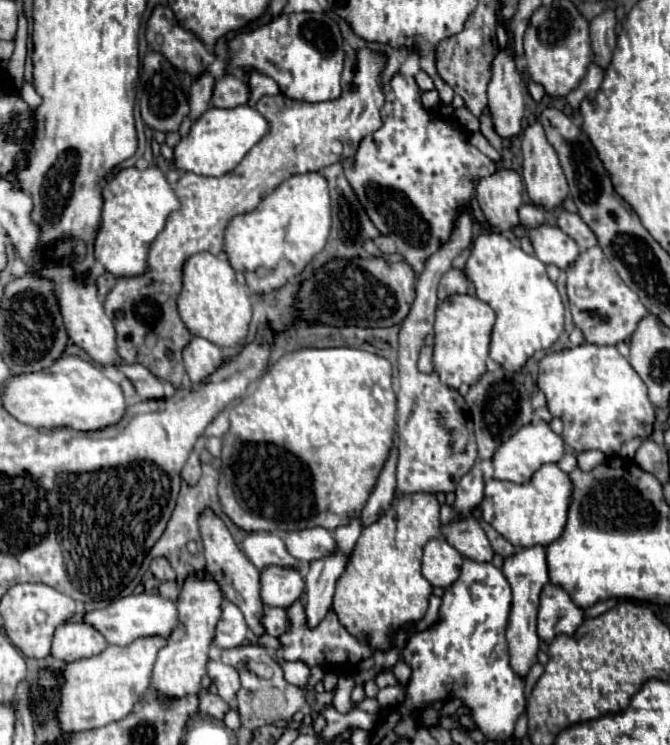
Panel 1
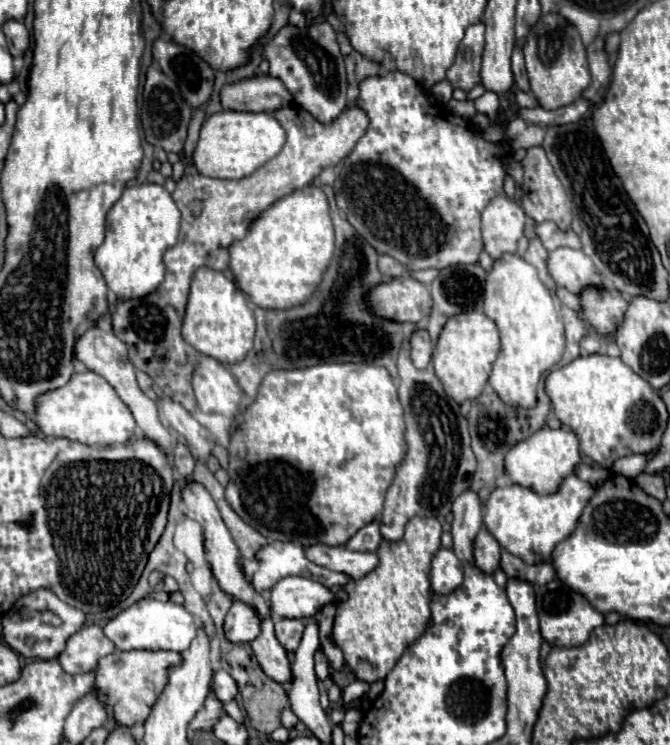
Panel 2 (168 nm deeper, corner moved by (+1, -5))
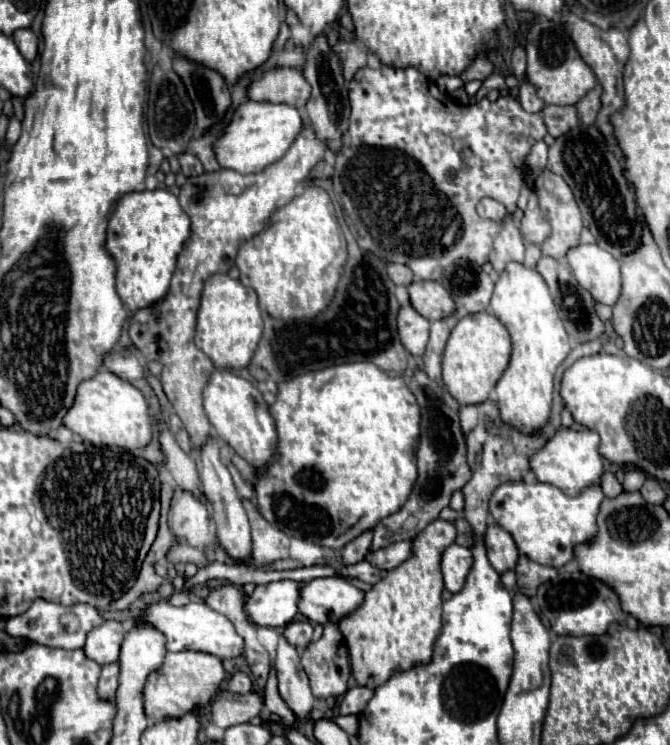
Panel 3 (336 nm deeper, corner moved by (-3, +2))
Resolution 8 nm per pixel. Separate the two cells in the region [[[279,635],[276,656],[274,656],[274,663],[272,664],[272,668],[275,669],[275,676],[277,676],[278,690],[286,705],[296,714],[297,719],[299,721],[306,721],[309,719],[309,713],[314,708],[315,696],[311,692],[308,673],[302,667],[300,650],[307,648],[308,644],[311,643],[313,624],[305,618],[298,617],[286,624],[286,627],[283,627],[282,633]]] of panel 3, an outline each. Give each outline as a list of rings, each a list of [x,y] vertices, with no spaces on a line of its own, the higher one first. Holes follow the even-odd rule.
[[[298,617],[286,624],[286,627],[282,629],[282,633],[291,646],[301,650],[307,648],[308,644],[311,643],[313,624],[305,618]]]
[[[280,633],[272,668],[277,676],[278,690],[286,705],[294,711],[299,721],[309,719],[315,696],[312,695],[308,673],[302,667],[301,651],[291,646]]]

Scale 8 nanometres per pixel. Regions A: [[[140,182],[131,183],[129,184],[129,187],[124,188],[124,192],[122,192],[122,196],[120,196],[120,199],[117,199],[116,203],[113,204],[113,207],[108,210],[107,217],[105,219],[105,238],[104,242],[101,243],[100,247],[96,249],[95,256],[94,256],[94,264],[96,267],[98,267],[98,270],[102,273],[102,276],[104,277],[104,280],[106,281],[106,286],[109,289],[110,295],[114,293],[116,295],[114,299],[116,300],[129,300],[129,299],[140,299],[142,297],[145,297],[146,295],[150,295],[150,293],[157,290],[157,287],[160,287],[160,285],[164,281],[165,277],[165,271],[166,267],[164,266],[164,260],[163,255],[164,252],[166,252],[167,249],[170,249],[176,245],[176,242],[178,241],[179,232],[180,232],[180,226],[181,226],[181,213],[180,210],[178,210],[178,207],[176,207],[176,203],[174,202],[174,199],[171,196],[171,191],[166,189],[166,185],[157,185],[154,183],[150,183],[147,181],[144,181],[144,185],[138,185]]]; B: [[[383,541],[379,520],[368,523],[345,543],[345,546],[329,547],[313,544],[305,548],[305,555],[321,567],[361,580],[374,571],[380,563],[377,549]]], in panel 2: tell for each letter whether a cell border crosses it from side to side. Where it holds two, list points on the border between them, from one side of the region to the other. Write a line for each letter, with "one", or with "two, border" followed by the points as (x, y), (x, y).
A: one
B: two, border (345, 545), (349, 550), (376, 552)

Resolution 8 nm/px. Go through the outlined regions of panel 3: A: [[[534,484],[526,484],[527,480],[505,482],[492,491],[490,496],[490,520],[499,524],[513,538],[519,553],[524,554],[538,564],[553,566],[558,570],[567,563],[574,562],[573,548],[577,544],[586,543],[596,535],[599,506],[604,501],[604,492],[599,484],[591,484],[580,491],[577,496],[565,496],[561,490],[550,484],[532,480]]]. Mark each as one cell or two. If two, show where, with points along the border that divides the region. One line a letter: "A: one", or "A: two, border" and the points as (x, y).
A: one

